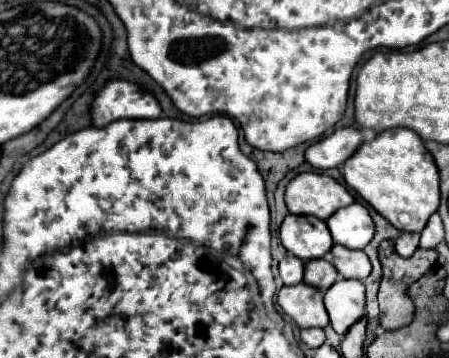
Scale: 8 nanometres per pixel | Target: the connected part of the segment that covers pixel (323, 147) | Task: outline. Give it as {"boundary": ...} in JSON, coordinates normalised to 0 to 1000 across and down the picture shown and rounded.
{"boundary":[[[768,355],[751,360],[746,372],[719,383],[715,394],[697,399],[679,422],[679,444],[702,466],[702,472],[737,472],[764,461],[808,399],[808,377],[791,355]]]}

